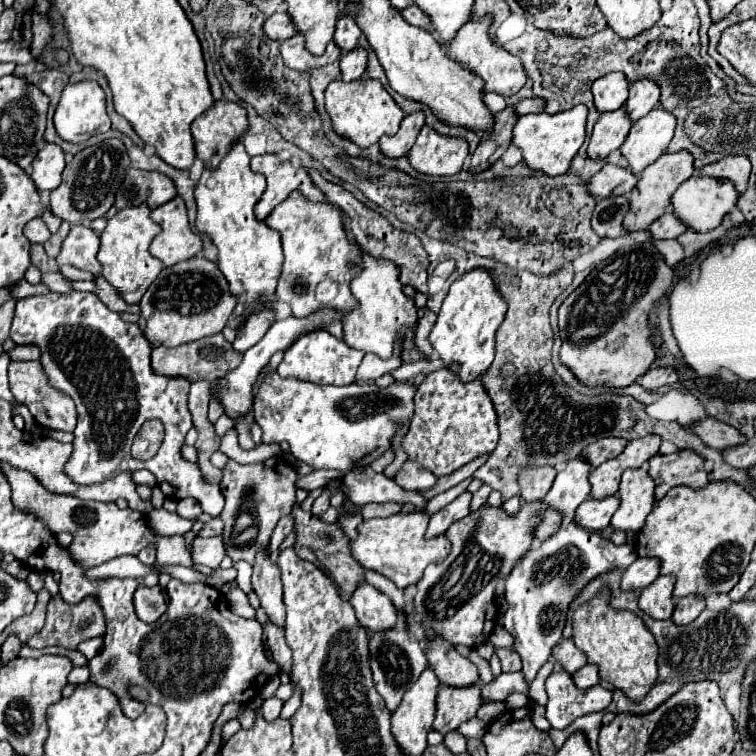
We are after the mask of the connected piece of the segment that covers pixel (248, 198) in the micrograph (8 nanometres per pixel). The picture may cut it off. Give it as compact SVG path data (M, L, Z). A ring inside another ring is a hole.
M235 143L231 153L223 157L219 171L203 171L195 187L197 219L195 229L211 237L219 251L217 265L225 279L229 281L229 291L237 299L243 297L245 309L249 313L259 313L263 309L273 309L277 281L283 271L283 251L279 243L279 233L271 231L263 221L255 219L253 207L259 195L265 191L265 179L249 169L249 155L243 143Z

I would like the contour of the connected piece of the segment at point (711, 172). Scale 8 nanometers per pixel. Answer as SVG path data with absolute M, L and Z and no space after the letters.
M745 155L725 157L725 159L711 163L699 171L699 175L703 175L703 177L715 177L715 179L731 181L735 185L737 193L745 191L747 181L749 181L749 173L751 173L751 163Z

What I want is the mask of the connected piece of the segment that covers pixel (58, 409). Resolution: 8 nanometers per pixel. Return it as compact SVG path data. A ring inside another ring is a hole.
M19 361L19 363L9 363L9 389L15 397L17 403L25 405L37 425L47 427L47 429L59 429L59 431L73 431L75 429L75 403L63 395L59 395L55 389L47 387L47 379L43 379L43 369L39 367L37 361Z

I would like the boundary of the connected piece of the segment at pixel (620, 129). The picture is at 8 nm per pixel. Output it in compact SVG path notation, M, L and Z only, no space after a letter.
M623 109L601 115L589 139L589 147L587 147L589 159L593 161L605 159L611 151L619 149L629 129L631 129L631 121L627 121L627 113Z

